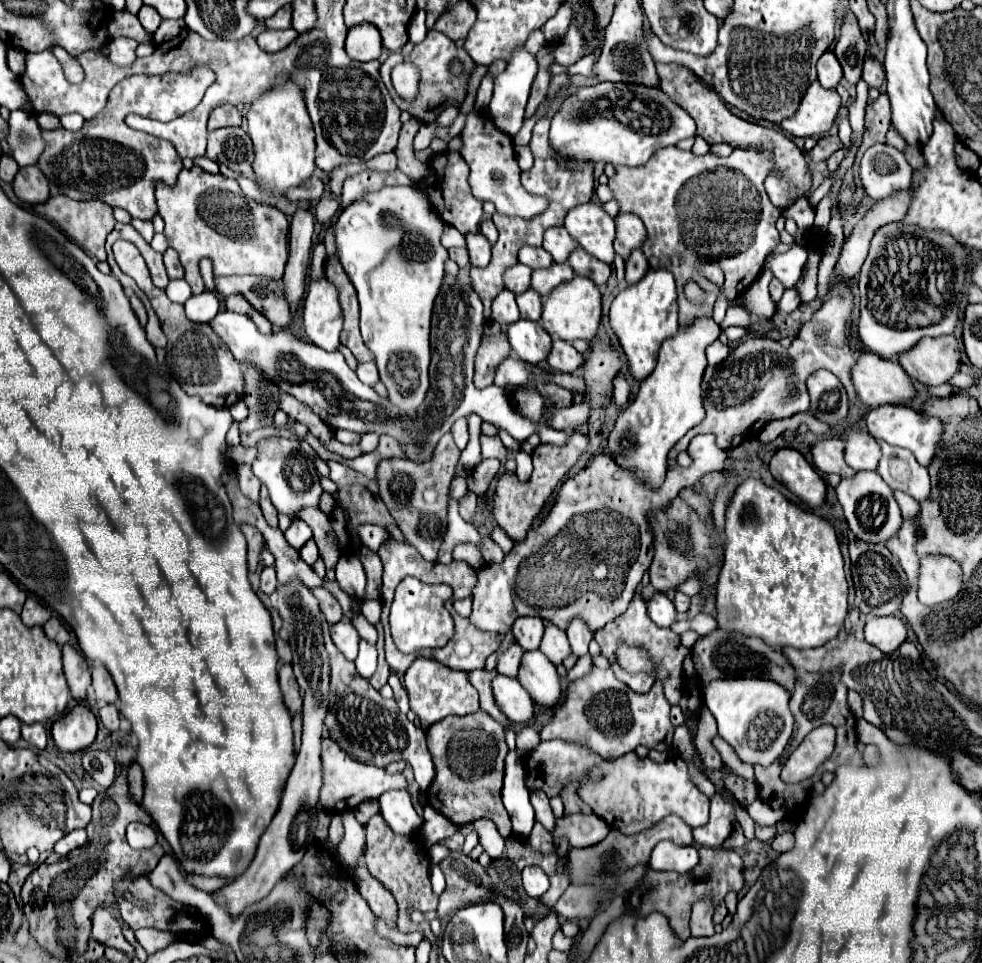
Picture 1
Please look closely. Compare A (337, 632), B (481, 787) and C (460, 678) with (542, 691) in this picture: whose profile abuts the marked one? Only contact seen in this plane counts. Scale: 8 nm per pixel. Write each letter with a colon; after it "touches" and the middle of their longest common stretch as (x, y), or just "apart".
A: apart
B: apart
C: apart

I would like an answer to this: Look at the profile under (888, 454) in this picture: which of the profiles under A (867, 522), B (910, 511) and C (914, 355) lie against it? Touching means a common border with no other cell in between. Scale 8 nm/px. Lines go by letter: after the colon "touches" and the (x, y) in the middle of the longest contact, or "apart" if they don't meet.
A: touches (884, 481)
B: touches (907, 493)
C: apart

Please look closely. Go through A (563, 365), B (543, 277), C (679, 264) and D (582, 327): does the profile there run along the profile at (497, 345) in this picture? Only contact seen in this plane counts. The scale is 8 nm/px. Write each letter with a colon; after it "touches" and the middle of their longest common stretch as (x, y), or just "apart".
A: apart
B: apart
C: apart
D: apart

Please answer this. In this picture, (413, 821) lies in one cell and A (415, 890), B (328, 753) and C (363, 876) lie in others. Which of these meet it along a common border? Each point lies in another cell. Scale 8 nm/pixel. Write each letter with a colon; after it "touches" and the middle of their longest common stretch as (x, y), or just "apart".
A: touches (394, 831)
B: touches (391, 790)
C: apart

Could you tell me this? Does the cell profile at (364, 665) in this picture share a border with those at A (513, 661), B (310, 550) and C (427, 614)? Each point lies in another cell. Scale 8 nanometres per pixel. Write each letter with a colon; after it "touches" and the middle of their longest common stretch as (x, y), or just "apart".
A: apart
B: apart
C: apart

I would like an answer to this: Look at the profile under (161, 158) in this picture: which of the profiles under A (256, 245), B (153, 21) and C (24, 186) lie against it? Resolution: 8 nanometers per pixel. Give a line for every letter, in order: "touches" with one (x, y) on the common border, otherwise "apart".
A: touches (165, 185)
B: apart
C: touches (43, 173)

